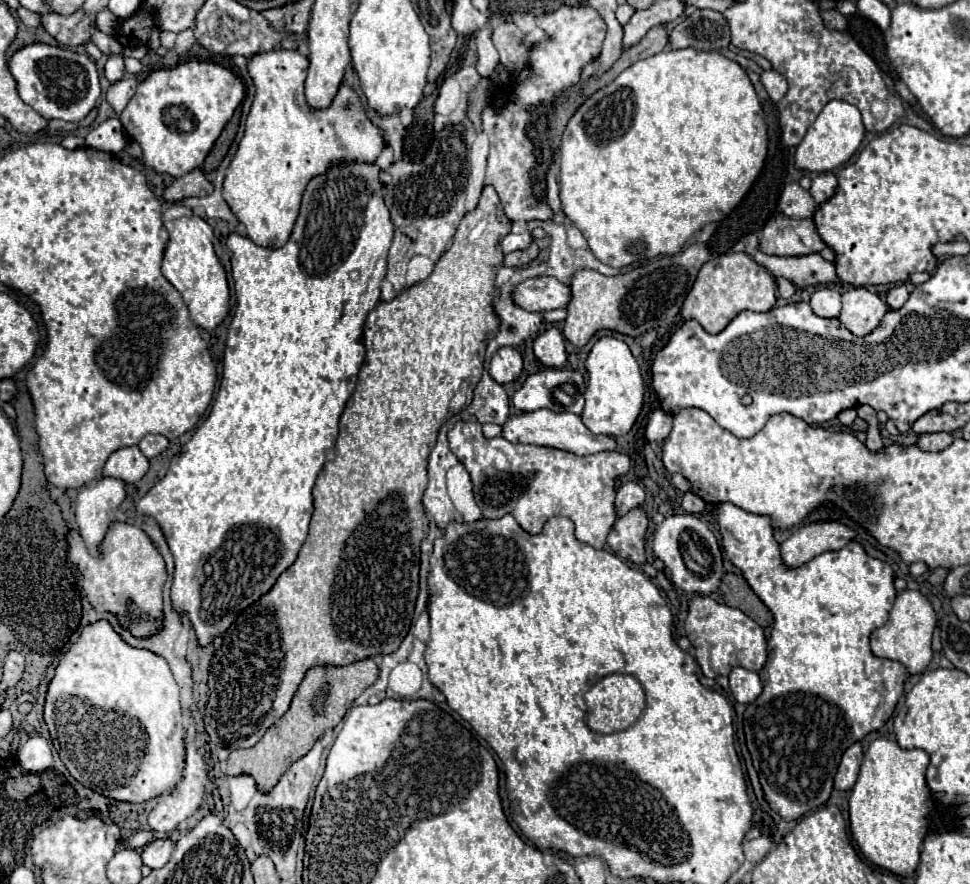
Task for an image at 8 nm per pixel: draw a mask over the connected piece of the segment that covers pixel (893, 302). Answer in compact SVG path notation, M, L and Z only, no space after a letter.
M898 285L888 291L886 303L890 305L890 309L900 309L906 303L906 299L908 299L908 289L904 285Z

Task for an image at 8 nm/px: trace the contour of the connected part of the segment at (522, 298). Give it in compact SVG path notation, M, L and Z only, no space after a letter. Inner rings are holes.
M532 277L518 283L512 291L512 301L532 313L544 313L558 307L566 307L570 301L570 289L552 277Z

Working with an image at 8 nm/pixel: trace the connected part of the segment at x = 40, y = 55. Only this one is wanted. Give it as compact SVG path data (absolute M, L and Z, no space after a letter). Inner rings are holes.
M34 43L14 53L8 65L10 73L16 79L22 101L48 121L82 121L102 95L100 73L94 61L88 55L70 49Z

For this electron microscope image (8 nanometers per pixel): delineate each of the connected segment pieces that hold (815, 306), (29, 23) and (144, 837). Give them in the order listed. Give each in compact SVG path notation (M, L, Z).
M818 287L810 297L810 307L818 317L838 317L842 295L832 287Z
M24 7L18 9L18 17L20 17L20 21L22 21L26 27L42 27L40 15L38 15L38 13L32 13L32 11L24 9Z
M136 831L136 833L130 833L130 837L126 839L126 847L140 851L142 847L146 847L152 841L154 841L154 835L150 831Z

